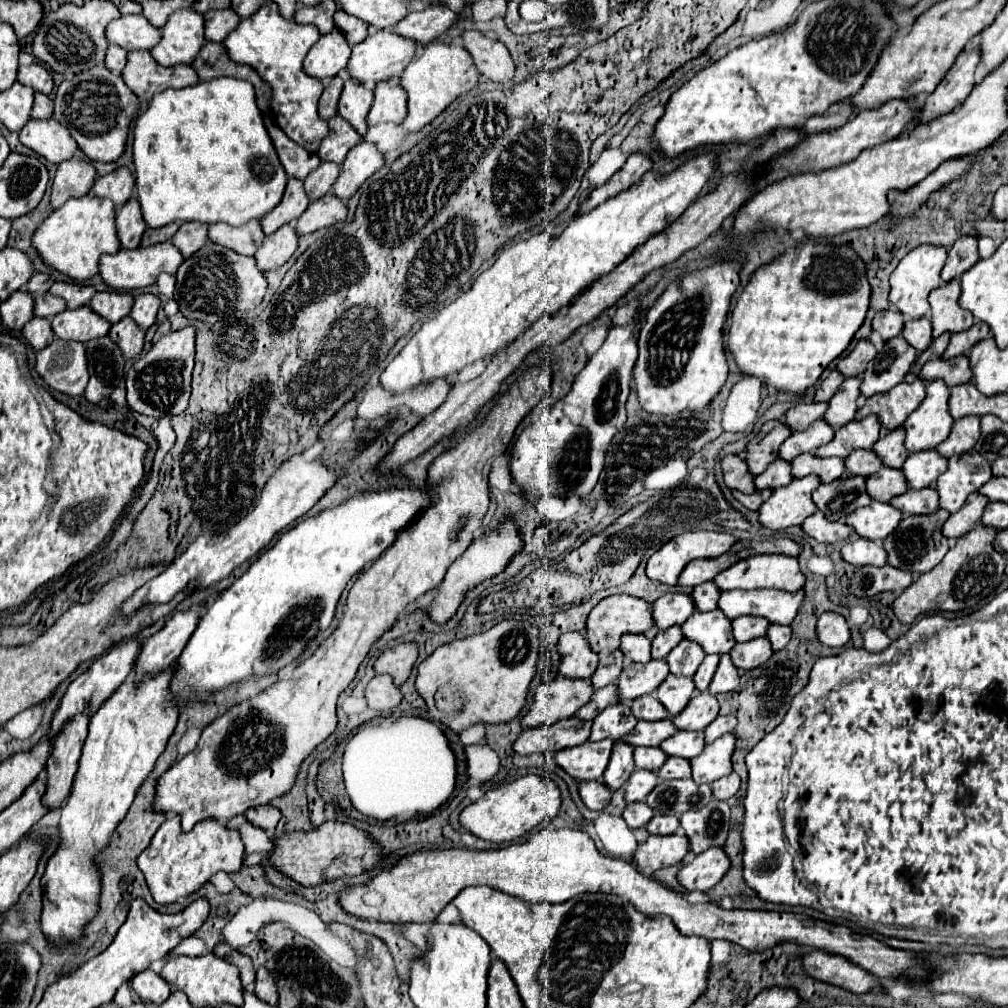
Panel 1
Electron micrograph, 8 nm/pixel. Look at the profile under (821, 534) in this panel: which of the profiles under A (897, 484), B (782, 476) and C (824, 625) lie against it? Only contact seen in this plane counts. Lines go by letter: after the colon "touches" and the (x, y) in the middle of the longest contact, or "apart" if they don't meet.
A: apart
B: apart
C: apart

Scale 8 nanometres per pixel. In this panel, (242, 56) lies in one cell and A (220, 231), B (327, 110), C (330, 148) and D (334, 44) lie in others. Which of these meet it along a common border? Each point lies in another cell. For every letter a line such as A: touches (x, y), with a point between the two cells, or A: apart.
A: apart
B: touches (317, 105)
C: touches (325, 137)
D: touches (304, 60)

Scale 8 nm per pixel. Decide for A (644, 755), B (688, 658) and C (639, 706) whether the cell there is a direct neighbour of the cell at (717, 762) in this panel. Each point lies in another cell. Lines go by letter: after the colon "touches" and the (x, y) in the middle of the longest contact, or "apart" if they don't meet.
A: apart
B: apart
C: apart

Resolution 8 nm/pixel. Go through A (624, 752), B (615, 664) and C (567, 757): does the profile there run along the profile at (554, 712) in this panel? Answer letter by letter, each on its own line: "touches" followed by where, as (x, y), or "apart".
A: apart
B: touches (591, 684)
C: apart

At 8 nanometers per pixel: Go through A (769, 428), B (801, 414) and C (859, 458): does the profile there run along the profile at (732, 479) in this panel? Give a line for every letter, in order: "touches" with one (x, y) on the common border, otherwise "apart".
A: touches (746, 466)
B: apart
C: apart

